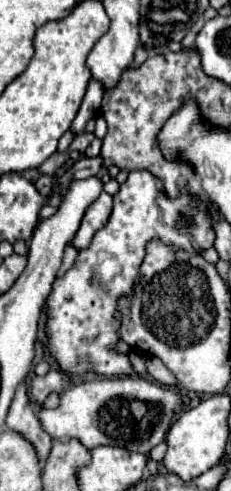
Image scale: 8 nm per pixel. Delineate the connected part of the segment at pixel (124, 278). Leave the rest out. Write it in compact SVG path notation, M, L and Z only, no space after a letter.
M132 171L120 185L114 197L114 211L100 233L96 233L92 245L78 253L72 269L64 277L54 281L48 297L50 321L50 353L60 367L68 373L96 371L106 377L128 377L134 373L128 355L118 355L114 343L118 341L118 299L132 291L134 279L140 269L140 261L146 253L146 243L152 237L160 237L178 249L192 249L196 253L212 247L212 225L208 225L208 213L192 205L196 195L186 187L182 197L164 197L160 181L148 171Z

